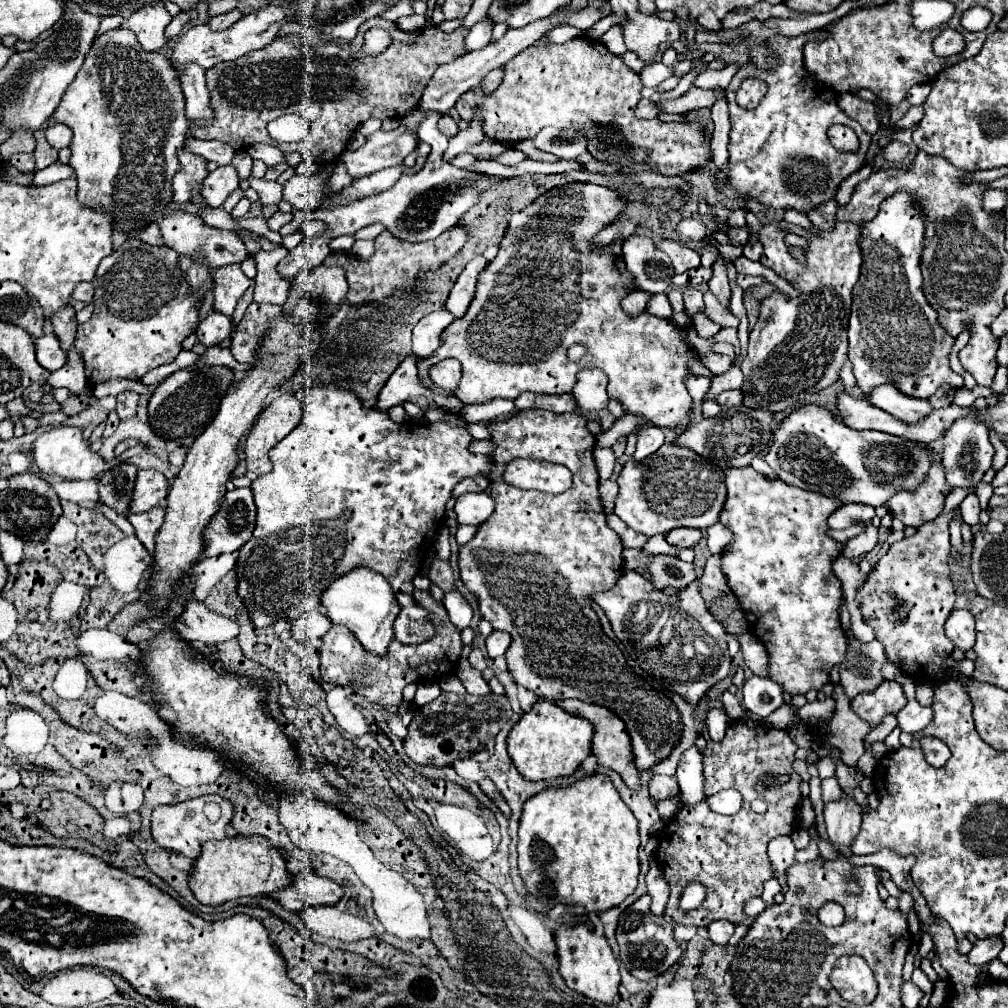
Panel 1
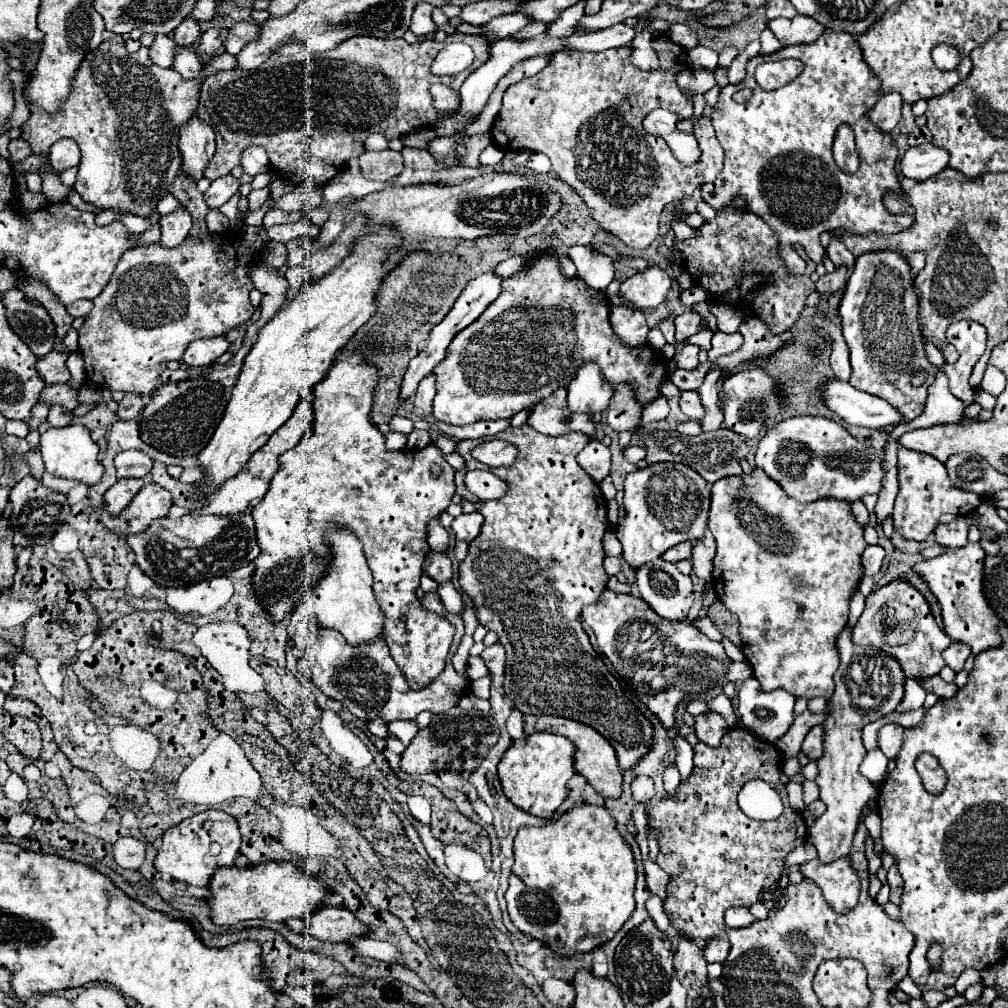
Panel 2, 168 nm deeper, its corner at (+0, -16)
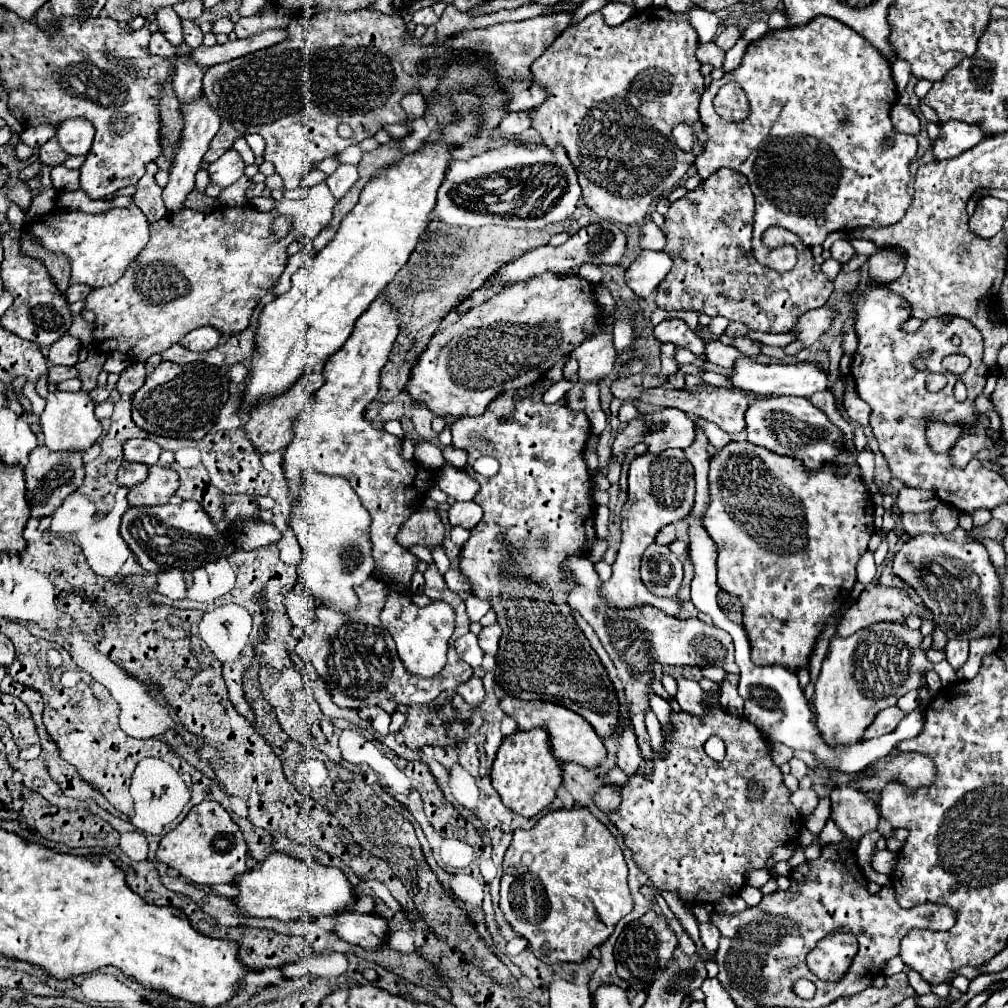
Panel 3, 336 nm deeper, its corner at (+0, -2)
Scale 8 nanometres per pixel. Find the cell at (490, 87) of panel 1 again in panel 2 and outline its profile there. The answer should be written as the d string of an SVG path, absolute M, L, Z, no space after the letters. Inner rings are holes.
M488 144L488 146L482 150L482 154L480 154L480 164L482 164L482 166L496 166L496 164L500 164L502 158L504 158L504 152L502 152L498 146Z

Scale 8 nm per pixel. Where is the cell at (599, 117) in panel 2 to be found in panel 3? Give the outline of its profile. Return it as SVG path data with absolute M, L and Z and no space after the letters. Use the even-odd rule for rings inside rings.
M650 6L648 10L634 12L616 28L608 26L600 12L592 12L582 22L566 28L532 64L536 82L550 92L546 102L536 108L532 128L544 144L564 144L576 168L582 198L600 218L622 224L644 224L654 200L676 188L700 150L704 150L706 132L698 114L704 92L704 78L696 58L698 42L688 14L672 12L666 6ZM680 122L696 130L696 148L692 152L680 150L672 138L672 128Z

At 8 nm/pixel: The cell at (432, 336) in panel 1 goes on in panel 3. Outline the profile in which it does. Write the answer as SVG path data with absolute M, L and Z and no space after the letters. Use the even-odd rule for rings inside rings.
M412 404L410 406L410 416L412 416L412 424L414 424L414 430L418 432L420 440L436 442L438 434L430 428L430 422L434 420L434 416L426 410L426 406L424 404Z

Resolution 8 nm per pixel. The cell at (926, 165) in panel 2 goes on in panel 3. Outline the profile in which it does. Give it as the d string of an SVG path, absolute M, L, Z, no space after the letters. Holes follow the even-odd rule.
M946 122L940 128L940 138L932 144L932 152L936 160L954 158L968 148L976 146L986 134L980 130L980 126L968 126L966 122Z

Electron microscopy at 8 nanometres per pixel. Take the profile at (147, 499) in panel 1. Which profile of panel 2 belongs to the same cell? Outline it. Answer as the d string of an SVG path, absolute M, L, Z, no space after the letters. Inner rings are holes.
M146 484L118 516L106 514L106 510L102 508L100 518L108 530L124 538L130 534L140 534L154 520L164 518L170 506L172 506L172 496L168 490L164 490L158 484Z

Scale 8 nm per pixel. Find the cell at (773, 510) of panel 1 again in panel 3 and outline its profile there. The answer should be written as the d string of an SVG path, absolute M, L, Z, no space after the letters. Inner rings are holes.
M730 442L730 444L722 446L716 452L716 456L710 460L710 472L708 472L710 502L708 502L708 510L702 518L702 522L718 546L718 586L722 590L726 590L728 594L736 594L742 600L744 628L746 628L746 634L750 640L750 656L752 656L752 662L758 666L778 664L778 666L784 666L790 670L800 670L802 666L806 666L810 660L810 654L814 650L816 638L818 638L820 630L824 628L826 620L846 602L852 586L856 584L856 564L858 564L860 556L868 550L868 542L874 532L874 504L872 504L872 496L862 480L862 470L856 464L854 454L844 450L836 458L838 458L836 464L846 464L850 468L850 474L846 478L836 478L834 470L826 470L828 466L824 466L824 470L808 470L798 458L772 454L770 450L764 450L750 442Z

